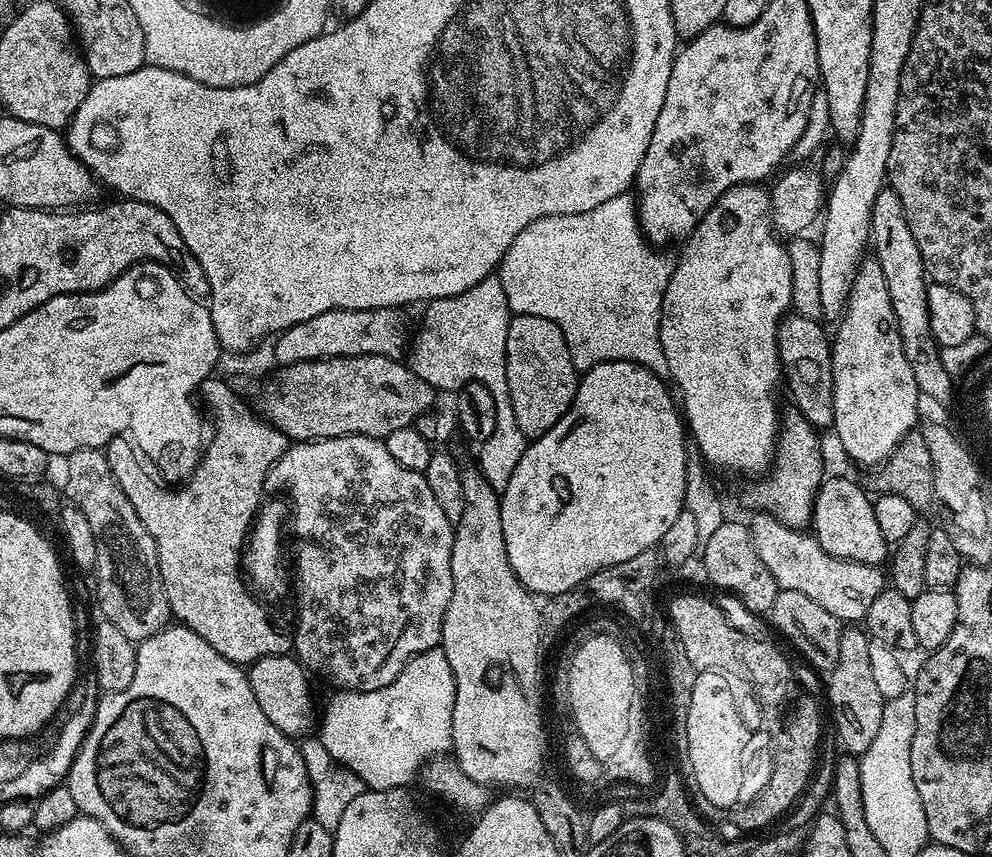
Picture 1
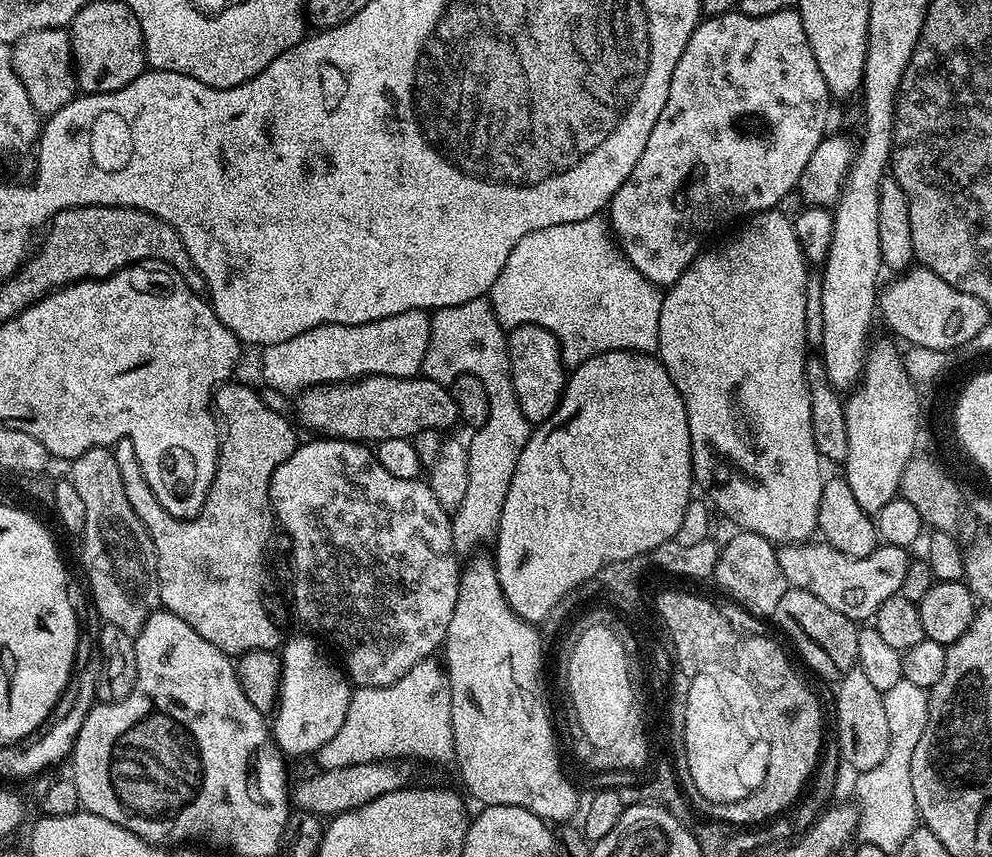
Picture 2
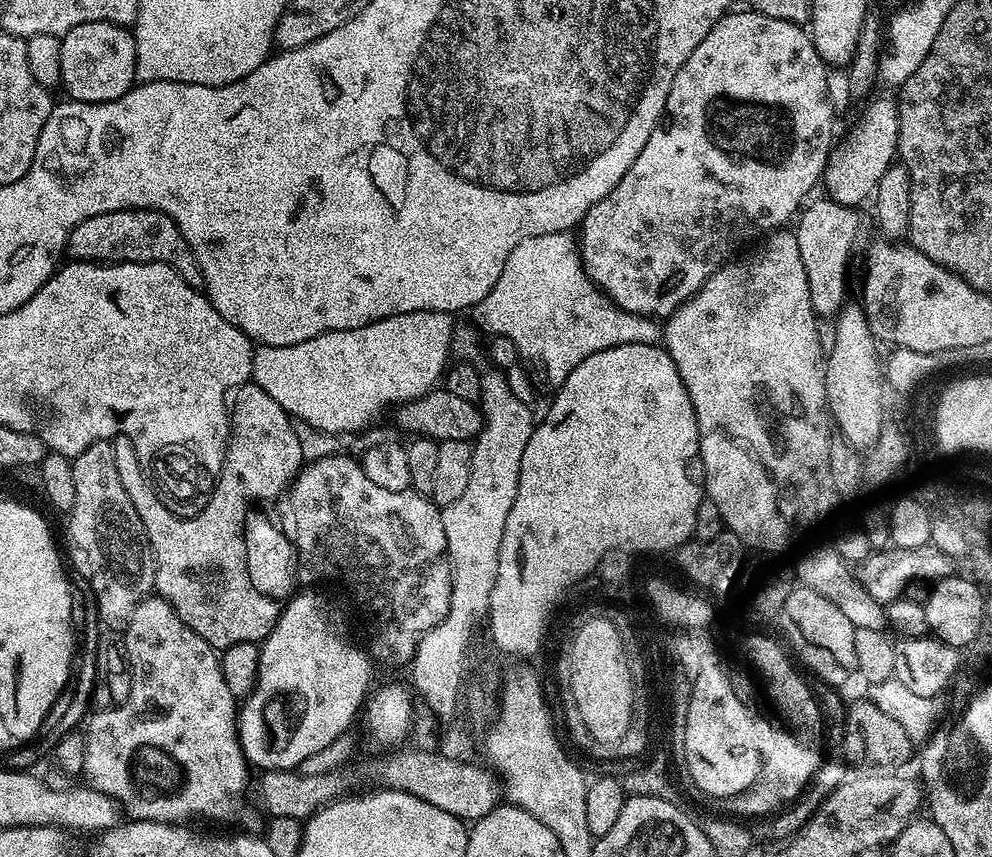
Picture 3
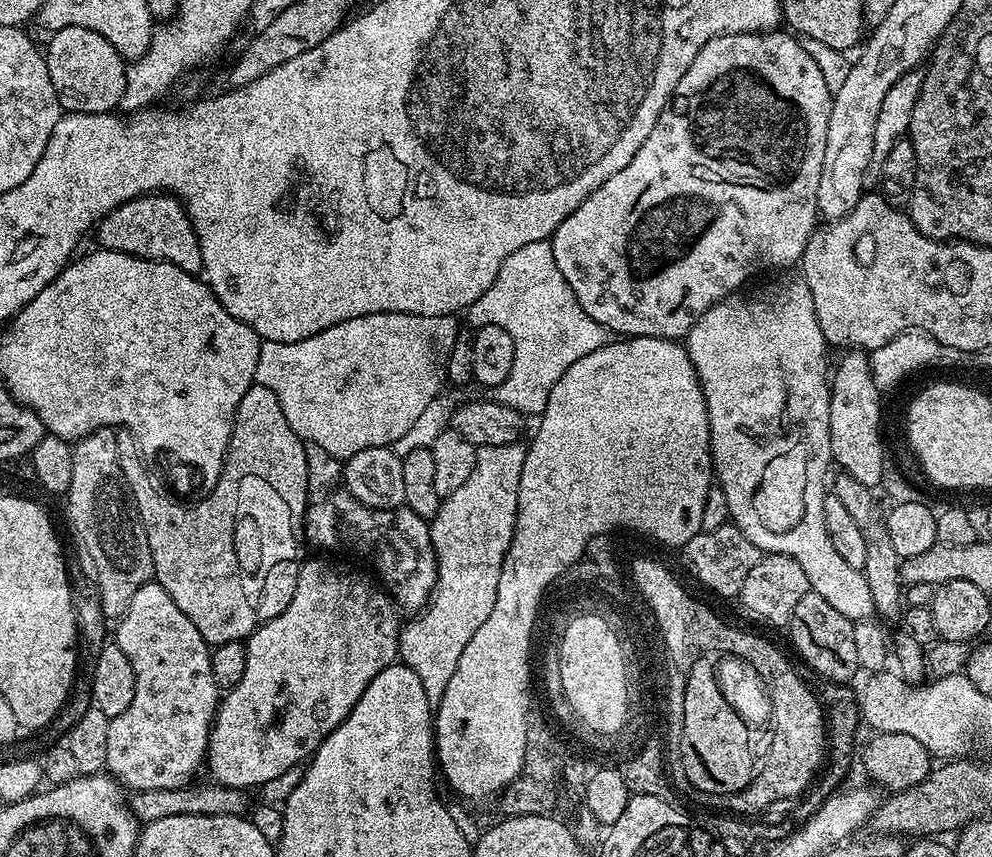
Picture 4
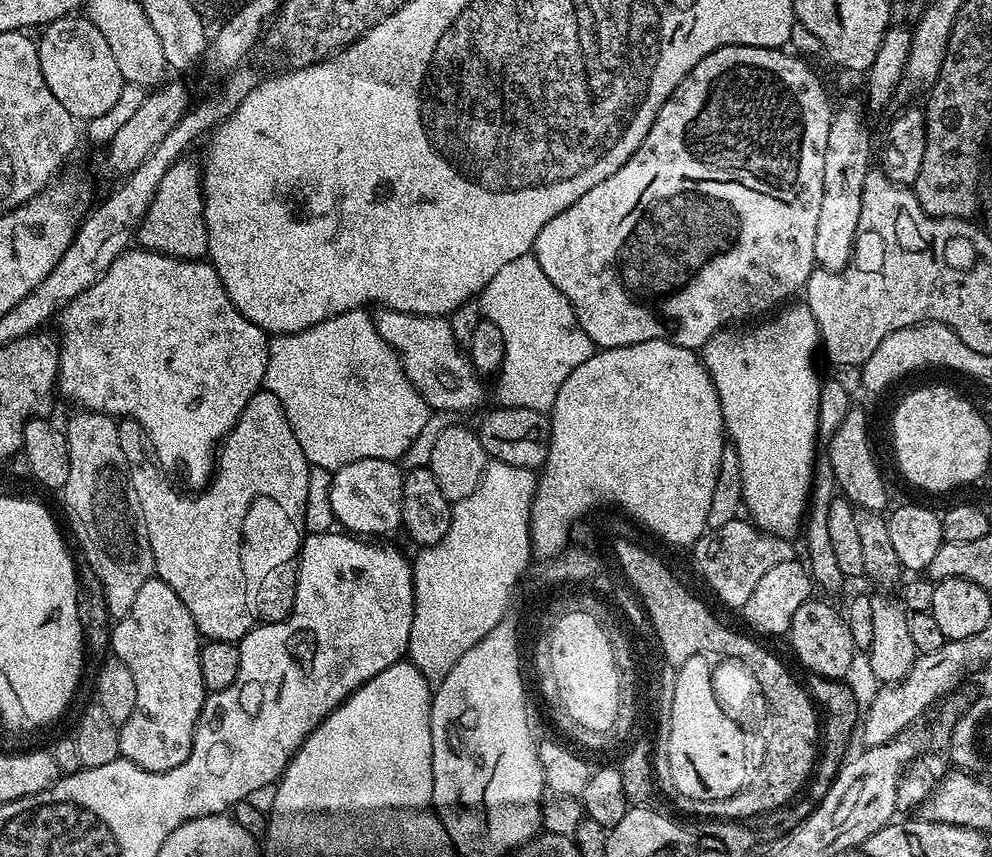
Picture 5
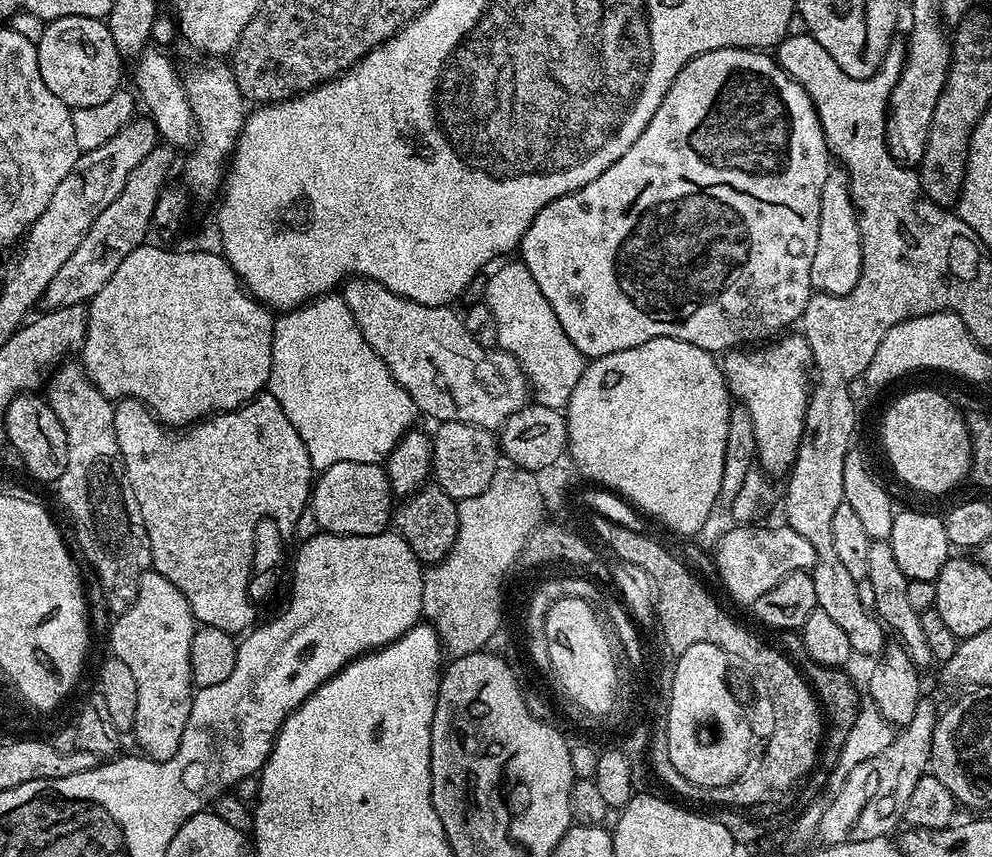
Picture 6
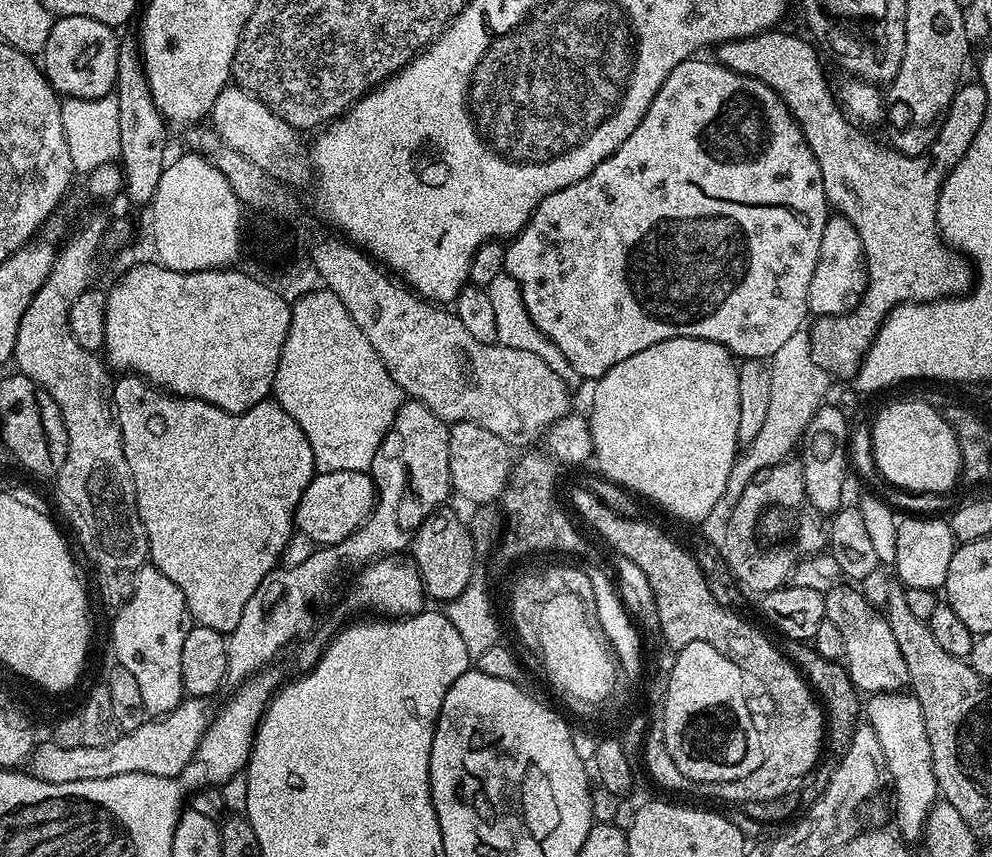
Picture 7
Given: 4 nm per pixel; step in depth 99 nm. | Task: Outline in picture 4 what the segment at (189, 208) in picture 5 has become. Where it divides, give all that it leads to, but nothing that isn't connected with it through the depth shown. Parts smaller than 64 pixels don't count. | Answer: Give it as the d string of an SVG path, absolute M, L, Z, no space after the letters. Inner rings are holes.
M149 194L146 196L135 196L130 202L118 206L112 212L105 214L95 225L94 237L96 244L106 250L125 252L136 256L139 260L161 260L167 264L178 266L182 270L193 274L203 273L202 246L198 246L198 238L194 226L190 222L184 205L171 194Z

